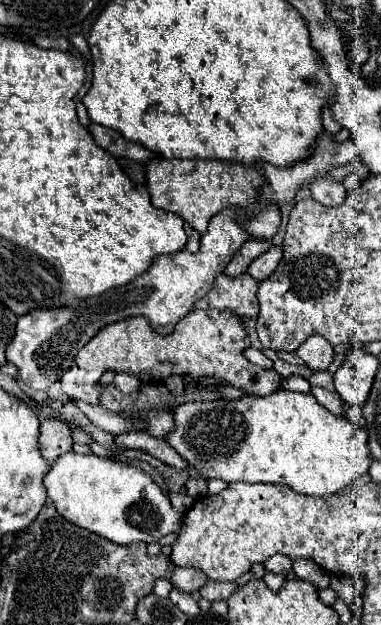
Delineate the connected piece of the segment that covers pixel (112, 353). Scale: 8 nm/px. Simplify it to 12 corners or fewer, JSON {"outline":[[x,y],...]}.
{"outline":[[194,309],[170,335],[128,317],[100,329],[60,381],[98,405],[106,369],[218,377],[254,395],[282,385],[242,355],[232,311]]}

